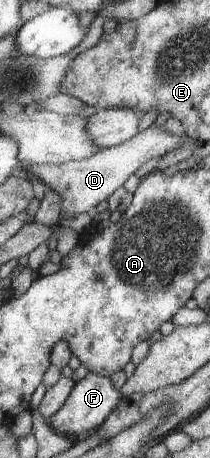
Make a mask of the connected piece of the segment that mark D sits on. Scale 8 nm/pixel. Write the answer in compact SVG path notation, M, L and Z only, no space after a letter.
M159 125L149 126L142 130L133 139L125 141L112 148L103 148L97 155L91 155L83 161L68 161L63 165L35 165L31 164L26 170L17 170L17 176L25 176L32 181L39 180L46 183L50 189L55 189L63 197L63 217L65 215L79 215L89 212L92 207L99 205L101 201L107 201L117 189L128 182L129 177L140 171L141 165L149 159L161 159L163 155L181 147L184 139L178 134L165 131Z

